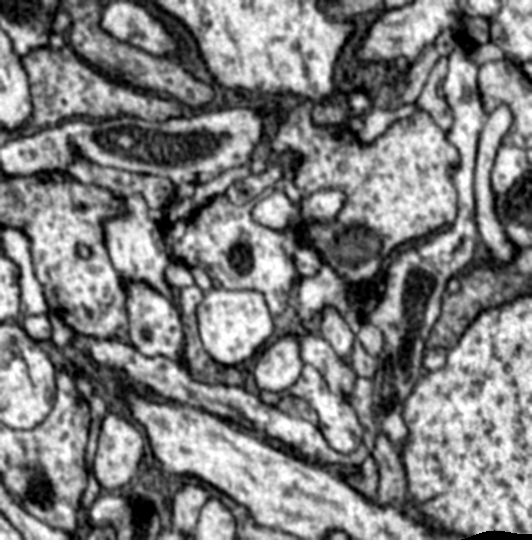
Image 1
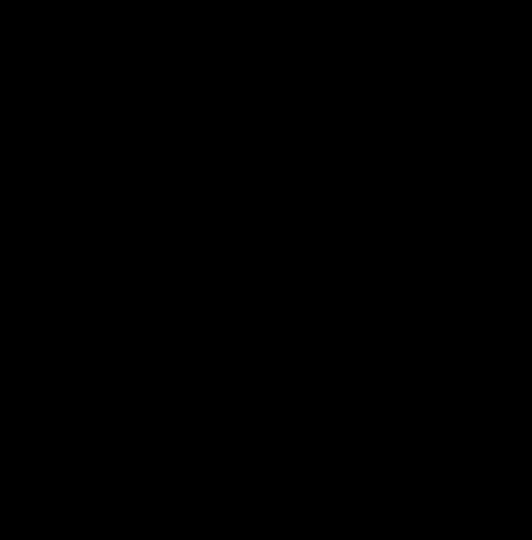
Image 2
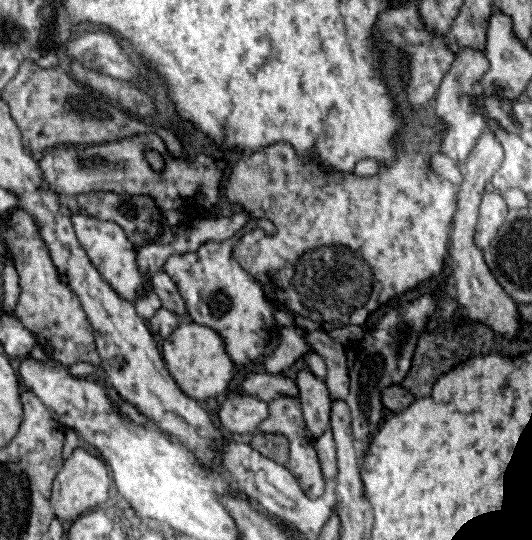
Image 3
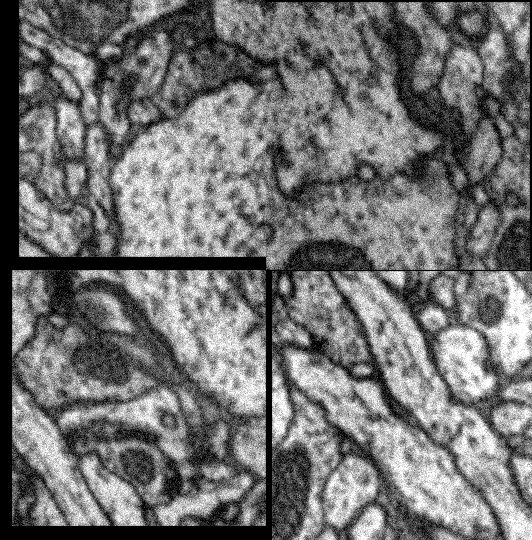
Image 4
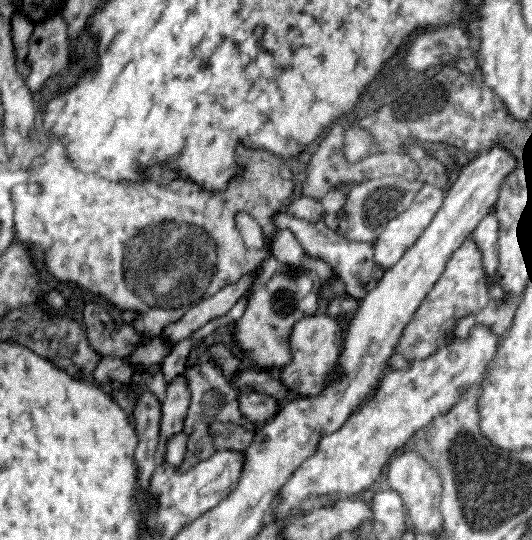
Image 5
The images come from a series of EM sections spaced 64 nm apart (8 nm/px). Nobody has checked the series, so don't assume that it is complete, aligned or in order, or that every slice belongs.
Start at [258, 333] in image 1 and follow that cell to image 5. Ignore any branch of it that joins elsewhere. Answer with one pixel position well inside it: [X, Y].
[315, 344]

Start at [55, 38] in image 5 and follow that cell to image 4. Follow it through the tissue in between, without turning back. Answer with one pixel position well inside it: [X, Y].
[464, 72]

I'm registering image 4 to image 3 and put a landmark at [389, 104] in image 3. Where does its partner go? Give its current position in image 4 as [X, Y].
[387, 105]

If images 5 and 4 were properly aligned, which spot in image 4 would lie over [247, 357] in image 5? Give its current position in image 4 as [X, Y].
[523, 372]

